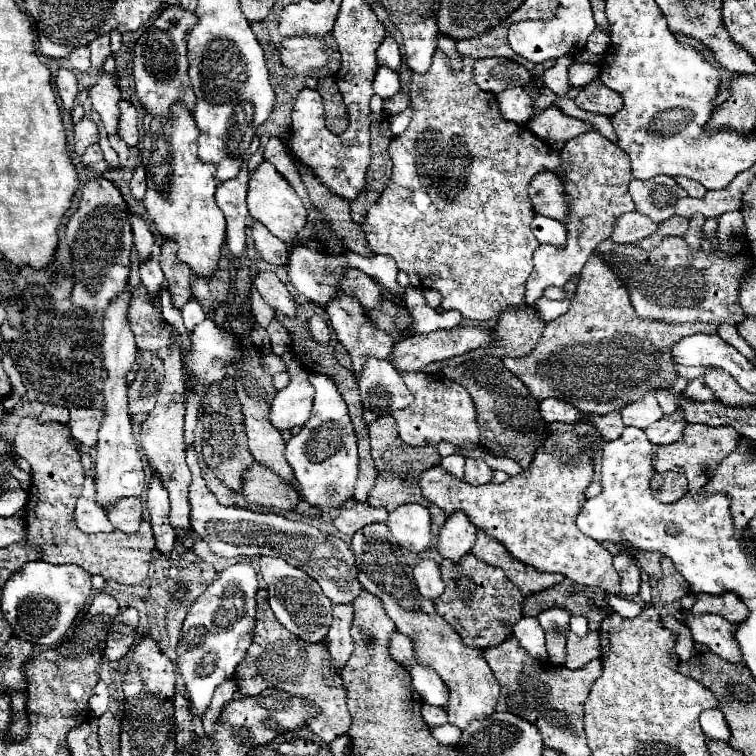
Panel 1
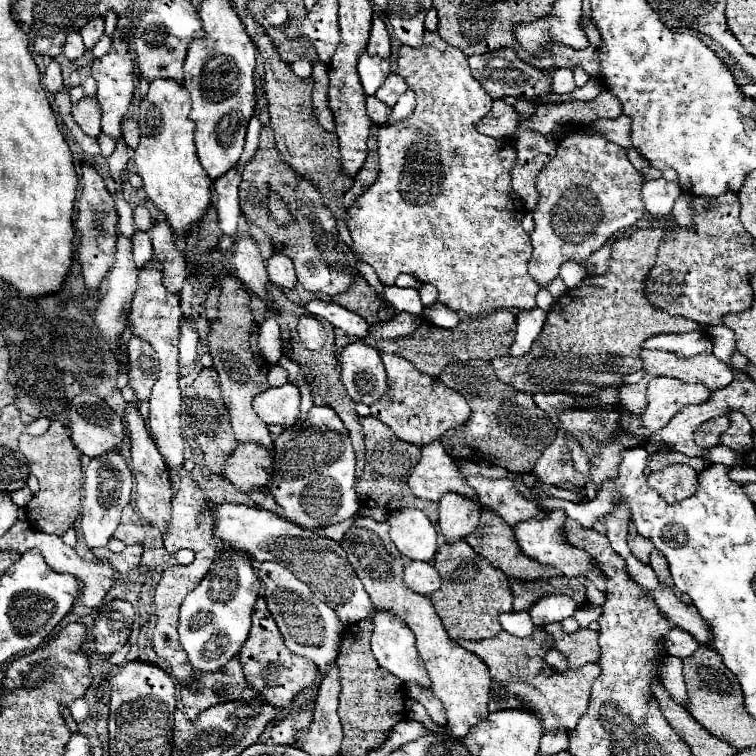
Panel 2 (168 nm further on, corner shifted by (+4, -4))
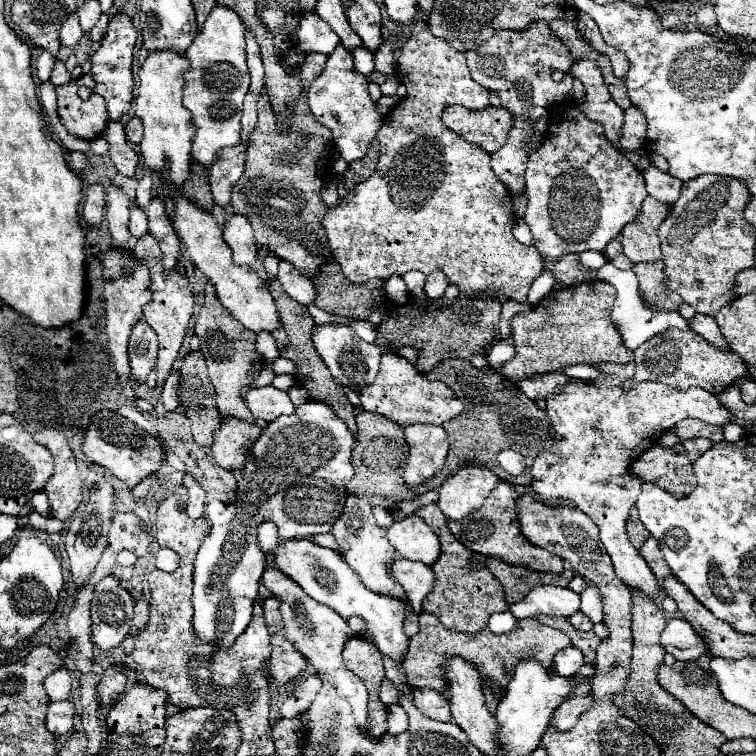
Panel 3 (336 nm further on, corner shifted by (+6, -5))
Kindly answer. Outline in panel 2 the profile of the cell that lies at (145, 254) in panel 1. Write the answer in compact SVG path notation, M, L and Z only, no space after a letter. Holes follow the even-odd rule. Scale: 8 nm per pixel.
M146 205L134 207L134 225L138 231L150 231L152 229L152 215Z

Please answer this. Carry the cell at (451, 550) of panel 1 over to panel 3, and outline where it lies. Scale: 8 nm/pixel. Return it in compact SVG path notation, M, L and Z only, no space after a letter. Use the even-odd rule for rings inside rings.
M480 466L460 468L440 486L438 508L448 520L462 520L480 510L490 490L498 484L498 478Z

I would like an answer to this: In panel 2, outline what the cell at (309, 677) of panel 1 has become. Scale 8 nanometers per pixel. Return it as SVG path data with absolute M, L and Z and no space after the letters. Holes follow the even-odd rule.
M262 595L258 597L256 607L254 607L252 631L250 631L250 635L248 635L238 657L240 657L240 663L244 667L244 673L246 673L250 687L256 689L274 707L290 707L294 697L302 689L312 687L316 677L318 677L318 669L310 659L290 653L290 649L284 645L282 635L274 623Z

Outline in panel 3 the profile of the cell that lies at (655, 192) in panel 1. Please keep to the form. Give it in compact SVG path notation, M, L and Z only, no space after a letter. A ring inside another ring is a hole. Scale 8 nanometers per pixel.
M648 166L644 170L644 180L646 180L646 188L648 194L664 204L674 204L680 196L680 188L682 188L682 180L676 180L674 176L670 176L668 172L658 170L656 166Z

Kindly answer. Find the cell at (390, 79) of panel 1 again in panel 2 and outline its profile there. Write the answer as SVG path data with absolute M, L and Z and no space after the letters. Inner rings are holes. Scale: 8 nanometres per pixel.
M362 53L358 57L358 75L360 75L366 95L374 95L376 89L388 77L388 73L390 73L390 63L386 59L376 57L376 55L368 55L368 53Z

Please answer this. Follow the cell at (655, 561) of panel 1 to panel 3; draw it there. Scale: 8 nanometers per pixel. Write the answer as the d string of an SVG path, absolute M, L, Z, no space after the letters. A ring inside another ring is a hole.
M632 508L630 518L628 518L628 540L632 542L634 548L640 548L640 546L646 542L648 536L650 536L650 534L646 532L646 528L642 528L642 524L640 524L640 520L638 520L638 510Z

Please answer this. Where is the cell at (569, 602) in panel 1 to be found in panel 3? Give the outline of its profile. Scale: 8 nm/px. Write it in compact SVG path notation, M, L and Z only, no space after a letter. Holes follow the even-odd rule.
M488 558L486 566L490 572L502 582L504 592L506 592L506 602L516 604L524 600L524 596L544 584L554 584L554 586L568 586L568 582L574 578L574 570L564 570L562 574L550 574L550 572L534 572L524 566L512 566L496 558Z

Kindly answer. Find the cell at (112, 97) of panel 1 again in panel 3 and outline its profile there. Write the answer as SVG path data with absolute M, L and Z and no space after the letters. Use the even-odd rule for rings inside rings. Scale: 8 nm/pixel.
M114 14L110 18L110 26L108 26L108 34L104 36L100 48L90 56L92 62L92 78L96 82L96 92L106 100L106 108L108 108L108 116L110 120L120 120L132 106L132 90L134 90L134 80L132 80L132 50L134 50L134 42L136 42L136 30L130 22L130 18L126 14Z

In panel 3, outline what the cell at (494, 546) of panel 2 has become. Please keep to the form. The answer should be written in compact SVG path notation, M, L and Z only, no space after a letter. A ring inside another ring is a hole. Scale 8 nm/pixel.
M500 480L498 486L490 492L484 506L476 514L472 514L460 522L448 522L450 532L472 552L500 558L500 560L506 560L508 564L526 566L536 572L560 574L564 568L562 568L562 560L558 556L552 556L550 552L544 552L542 548L528 544L528 540L524 540L524 536L520 536L520 526L516 524L516 508L514 508L516 496L518 496L518 492L512 488L512 484Z

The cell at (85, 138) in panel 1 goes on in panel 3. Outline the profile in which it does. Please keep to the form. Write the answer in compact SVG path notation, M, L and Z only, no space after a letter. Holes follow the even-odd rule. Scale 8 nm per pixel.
M84 74L78 80L56 88L58 114L70 134L84 140L94 140L102 136L108 122L104 98L96 92L90 92L90 98L82 100L78 94L80 88L94 88L90 74Z

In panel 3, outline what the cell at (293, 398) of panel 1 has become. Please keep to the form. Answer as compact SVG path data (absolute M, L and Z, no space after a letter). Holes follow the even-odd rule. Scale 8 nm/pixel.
M264 386L264 388L252 388L244 396L252 416L256 420L266 420L272 422L282 414L292 414L296 408L290 400L290 396L282 390L276 390L274 386Z

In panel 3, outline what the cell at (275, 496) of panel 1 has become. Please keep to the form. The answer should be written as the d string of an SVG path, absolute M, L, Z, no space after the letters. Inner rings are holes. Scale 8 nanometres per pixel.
M222 420L220 430L214 432L212 454L224 470L244 470L248 452L254 440L262 434L258 424L244 420Z

